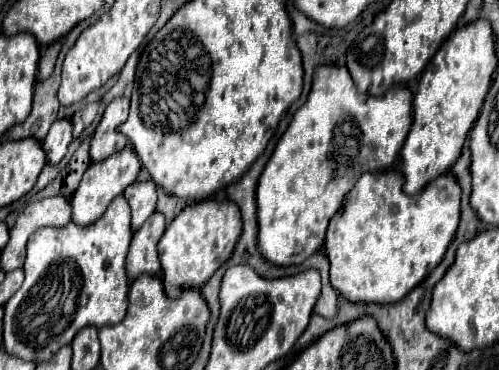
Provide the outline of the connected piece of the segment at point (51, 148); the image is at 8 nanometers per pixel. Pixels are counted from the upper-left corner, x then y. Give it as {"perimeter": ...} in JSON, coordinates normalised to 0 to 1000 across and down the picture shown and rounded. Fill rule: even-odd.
{"perimeter":[[[114,324],[106,346],[98,351],[98,368],[86,378],[86,405],[94,416],[98,443],[118,443],[122,427],[134,416],[134,395],[142,389],[142,330],[138,324]]]}

